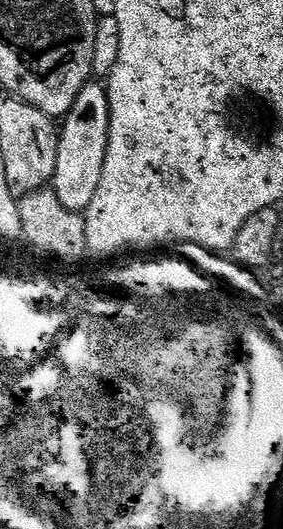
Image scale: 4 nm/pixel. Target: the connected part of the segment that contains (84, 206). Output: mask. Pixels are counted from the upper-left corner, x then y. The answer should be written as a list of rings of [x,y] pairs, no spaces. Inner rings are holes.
[[[92,80],[87,83],[85,88],[81,88],[81,96],[77,96],[77,100],[73,100],[73,108],[69,108],[69,112],[62,119],[59,130],[57,168],[49,186],[55,191],[57,200],[61,200],[61,204],[65,204],[65,208],[85,212],[89,208],[89,204],[93,204],[93,195],[97,192],[97,187],[101,185],[101,172],[105,168],[105,152],[109,148],[110,123],[111,113],[109,112],[107,87]]]

